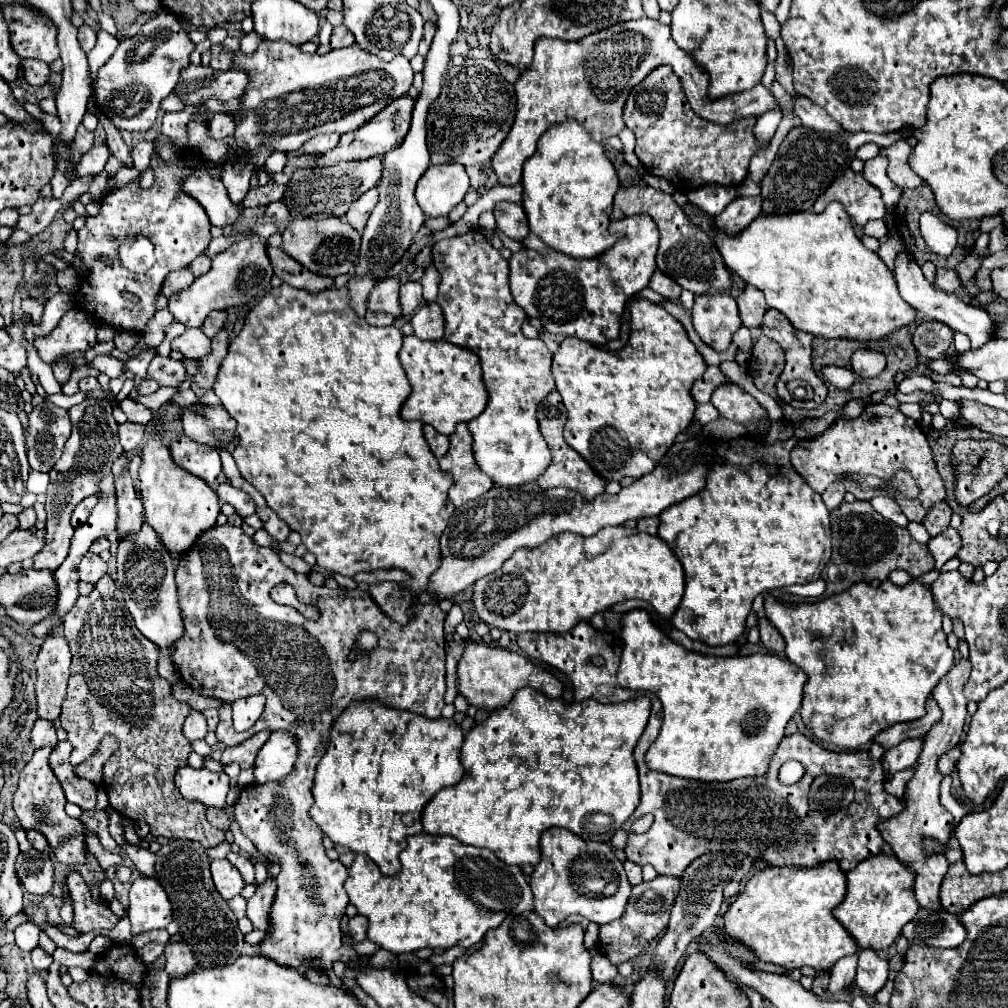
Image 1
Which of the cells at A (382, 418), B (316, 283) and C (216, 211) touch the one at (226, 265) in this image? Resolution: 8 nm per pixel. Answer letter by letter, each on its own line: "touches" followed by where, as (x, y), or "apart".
A: touches (259, 300)
B: touches (269, 259)
C: apart

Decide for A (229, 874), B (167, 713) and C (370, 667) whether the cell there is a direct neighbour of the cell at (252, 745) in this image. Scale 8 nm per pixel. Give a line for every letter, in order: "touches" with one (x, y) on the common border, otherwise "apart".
A: apart
B: apart
C: touches (249, 737)

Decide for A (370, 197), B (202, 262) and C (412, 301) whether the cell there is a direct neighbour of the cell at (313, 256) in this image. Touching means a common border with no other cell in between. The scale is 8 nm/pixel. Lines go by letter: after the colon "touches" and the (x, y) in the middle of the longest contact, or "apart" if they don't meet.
A: touches (351, 226)
B: apart
C: apart

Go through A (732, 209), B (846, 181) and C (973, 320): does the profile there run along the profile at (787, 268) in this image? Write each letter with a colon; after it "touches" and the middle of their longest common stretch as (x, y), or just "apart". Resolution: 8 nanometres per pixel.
A: touches (739, 230)
B: touches (839, 203)
C: touches (901, 295)

